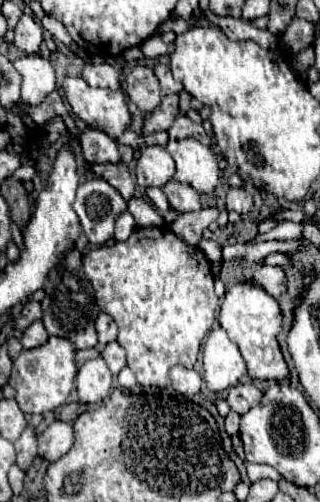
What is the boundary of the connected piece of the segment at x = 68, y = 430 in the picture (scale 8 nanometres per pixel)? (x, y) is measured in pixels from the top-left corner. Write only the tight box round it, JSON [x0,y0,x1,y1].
[39,421,75,461]

